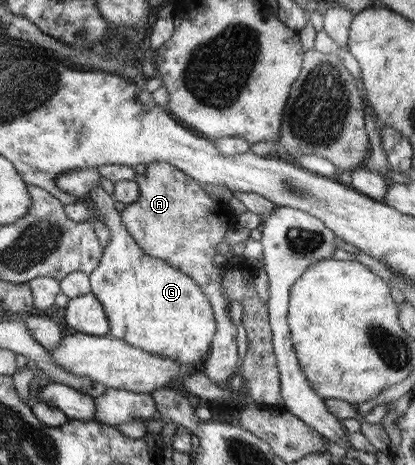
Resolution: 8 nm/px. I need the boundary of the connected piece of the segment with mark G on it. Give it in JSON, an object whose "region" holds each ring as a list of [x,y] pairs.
{"region":[[[94,185],[90,189],[90,201],[100,209],[102,222],[108,226],[111,236],[101,265],[90,275],[91,292],[73,299],[69,299],[64,308],[64,323],[73,331],[83,334],[104,336],[110,335],[125,340],[126,343],[148,351],[152,355],[161,355],[182,365],[194,365],[202,357],[208,355],[212,337],[217,333],[217,321],[214,321],[212,303],[204,289],[185,272],[170,267],[166,261],[146,255],[121,220],[121,212],[116,210],[117,200],[112,194],[106,193],[101,185]]]}

